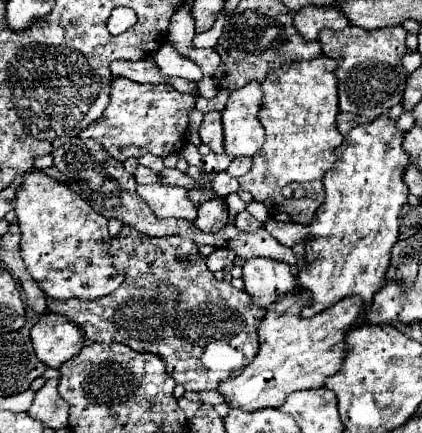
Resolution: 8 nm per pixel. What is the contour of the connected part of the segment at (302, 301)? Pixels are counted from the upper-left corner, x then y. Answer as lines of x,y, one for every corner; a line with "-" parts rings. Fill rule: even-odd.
296,287
292,293
282,295
278,301
274,301
268,309
266,309
266,317
262,319
260,327
258,327
258,339
260,339
260,351
254,357
252,363
248,363
248,367
236,375
230,377
228,381
220,383
220,393
228,399
230,407
240,407
244,411
256,411
262,407
280,407
286,397
294,391
302,391
302,389
314,389
314,387
322,387
326,377
336,375
342,369
342,361
344,361
344,353
348,351
346,347
346,333
350,329
356,327
356,321
364,315
364,303
358,295
350,295
344,297
342,301
338,301
332,309
326,309
322,313
318,313
312,319
304,319
302,317
302,309
312,303
312,293
304,291
302,287

